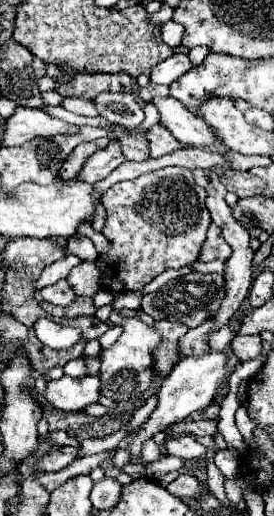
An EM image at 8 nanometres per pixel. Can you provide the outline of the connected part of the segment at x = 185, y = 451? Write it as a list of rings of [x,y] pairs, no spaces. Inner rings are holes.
[[[193,436],[169,438],[165,442],[165,446],[171,456],[179,456],[185,460],[207,460],[207,448],[203,444],[199,444]]]

